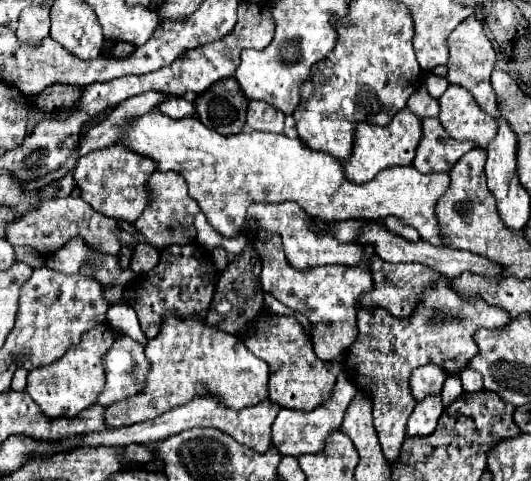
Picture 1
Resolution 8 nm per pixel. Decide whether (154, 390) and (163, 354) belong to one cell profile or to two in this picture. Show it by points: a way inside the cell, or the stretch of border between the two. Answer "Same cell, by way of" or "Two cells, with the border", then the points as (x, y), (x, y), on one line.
Same cell, by way of (159, 372)

